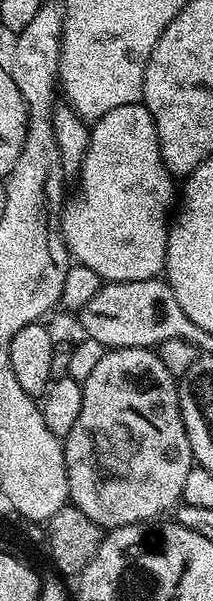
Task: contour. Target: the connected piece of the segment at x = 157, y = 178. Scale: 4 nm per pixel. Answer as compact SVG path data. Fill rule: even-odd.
M143 102L119 105L95 120L90 130L92 136L88 142L88 152L78 168L80 192L65 205L64 216L60 219L64 243L73 255L71 258L94 269L102 281L121 283L157 278L164 271L168 228L178 187L172 184L175 183L174 177L162 159L154 117Z

